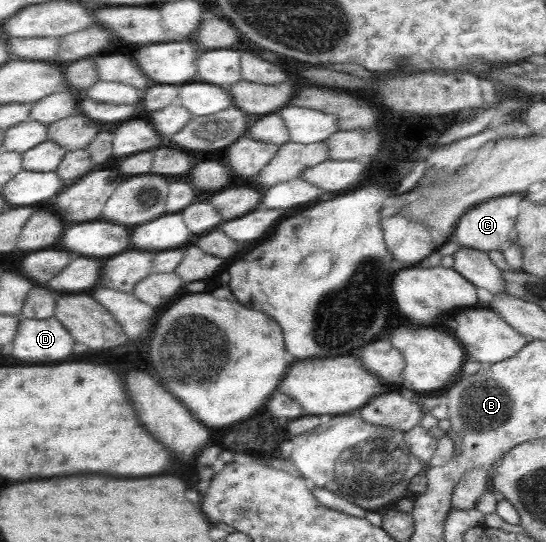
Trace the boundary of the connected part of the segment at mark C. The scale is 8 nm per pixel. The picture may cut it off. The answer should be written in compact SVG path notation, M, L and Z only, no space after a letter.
M525 193L505 195L489 199L464 215L461 215L453 227L453 239L460 247L473 249L487 253L487 251L497 251L504 241L510 239L515 227L516 217L521 211Z

